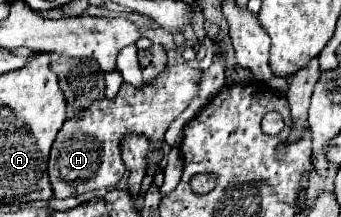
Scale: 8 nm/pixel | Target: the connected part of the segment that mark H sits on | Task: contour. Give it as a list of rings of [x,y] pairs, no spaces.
[[[177,65],[165,69],[155,83],[133,87],[123,83],[113,99],[101,99],[87,109],[67,119],[51,147],[49,155],[49,179],[57,199],[79,197],[87,191],[115,187],[125,175],[127,167],[121,159],[121,141],[125,135],[145,135],[149,139],[149,163],[163,159],[163,135],[171,121],[185,111],[189,101],[197,95],[201,71],[189,65]]]

